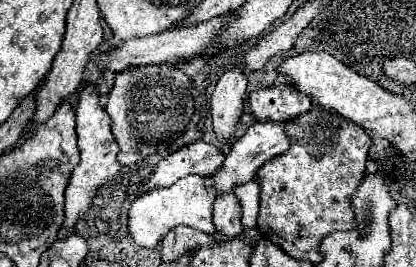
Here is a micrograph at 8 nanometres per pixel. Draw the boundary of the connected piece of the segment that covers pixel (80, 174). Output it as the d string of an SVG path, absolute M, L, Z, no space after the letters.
M85 84L79 92L79 102L77 102L77 136L79 136L79 150L81 150L81 162L73 170L67 190L65 190L65 222L63 222L63 234L71 234L77 226L77 222L87 214L89 206L93 204L93 198L97 192L113 182L115 178L121 176L121 166L117 162L117 152L119 144L111 132L111 120L105 112L105 108L99 104L99 94L95 84Z

